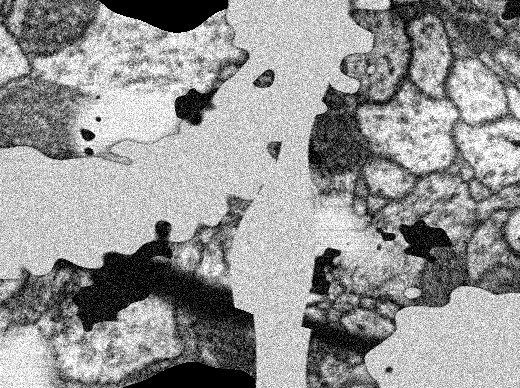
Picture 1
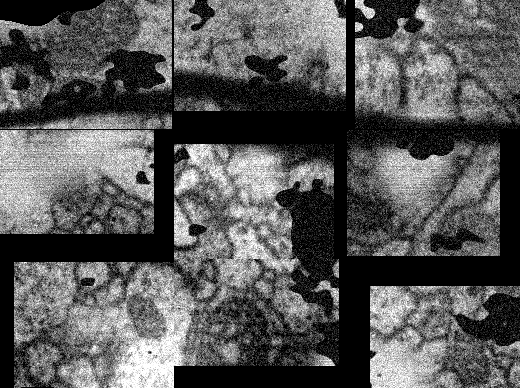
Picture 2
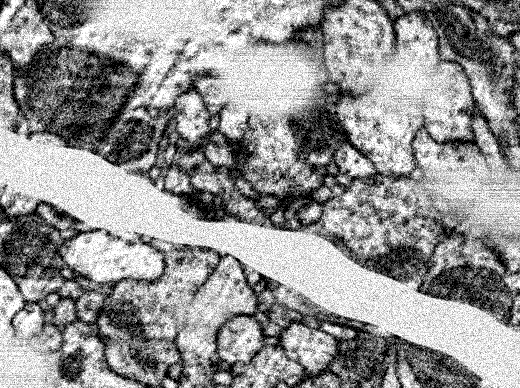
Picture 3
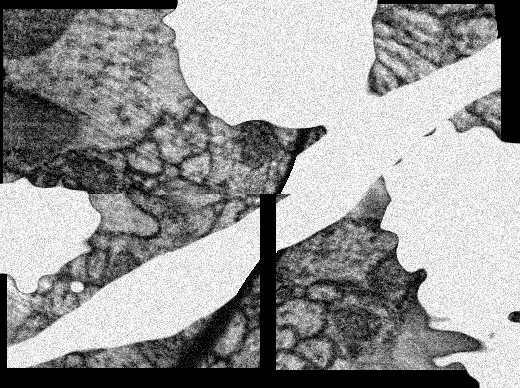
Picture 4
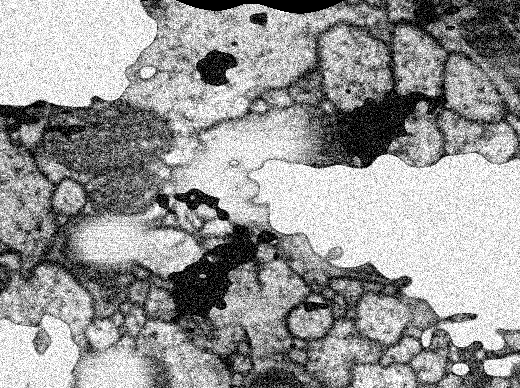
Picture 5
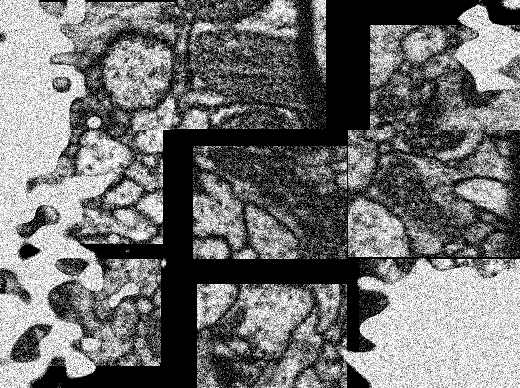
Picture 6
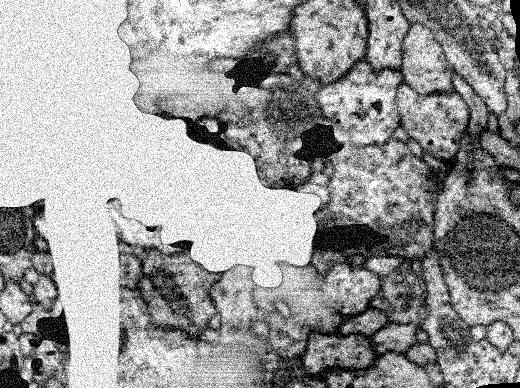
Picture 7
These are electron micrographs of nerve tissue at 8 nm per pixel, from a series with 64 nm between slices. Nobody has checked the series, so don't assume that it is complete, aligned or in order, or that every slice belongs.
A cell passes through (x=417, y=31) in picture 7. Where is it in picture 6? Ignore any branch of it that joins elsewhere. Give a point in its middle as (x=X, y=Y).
(x=280, y=252)

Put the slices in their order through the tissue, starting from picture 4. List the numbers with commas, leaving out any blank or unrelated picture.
4, 1, 3, 7, 5, 2, 6

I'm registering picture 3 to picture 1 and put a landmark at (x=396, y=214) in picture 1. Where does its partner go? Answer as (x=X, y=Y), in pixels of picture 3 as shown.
(x=367, y=196)

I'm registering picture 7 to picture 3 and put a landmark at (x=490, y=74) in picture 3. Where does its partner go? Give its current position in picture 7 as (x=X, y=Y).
(x=448, y=24)

